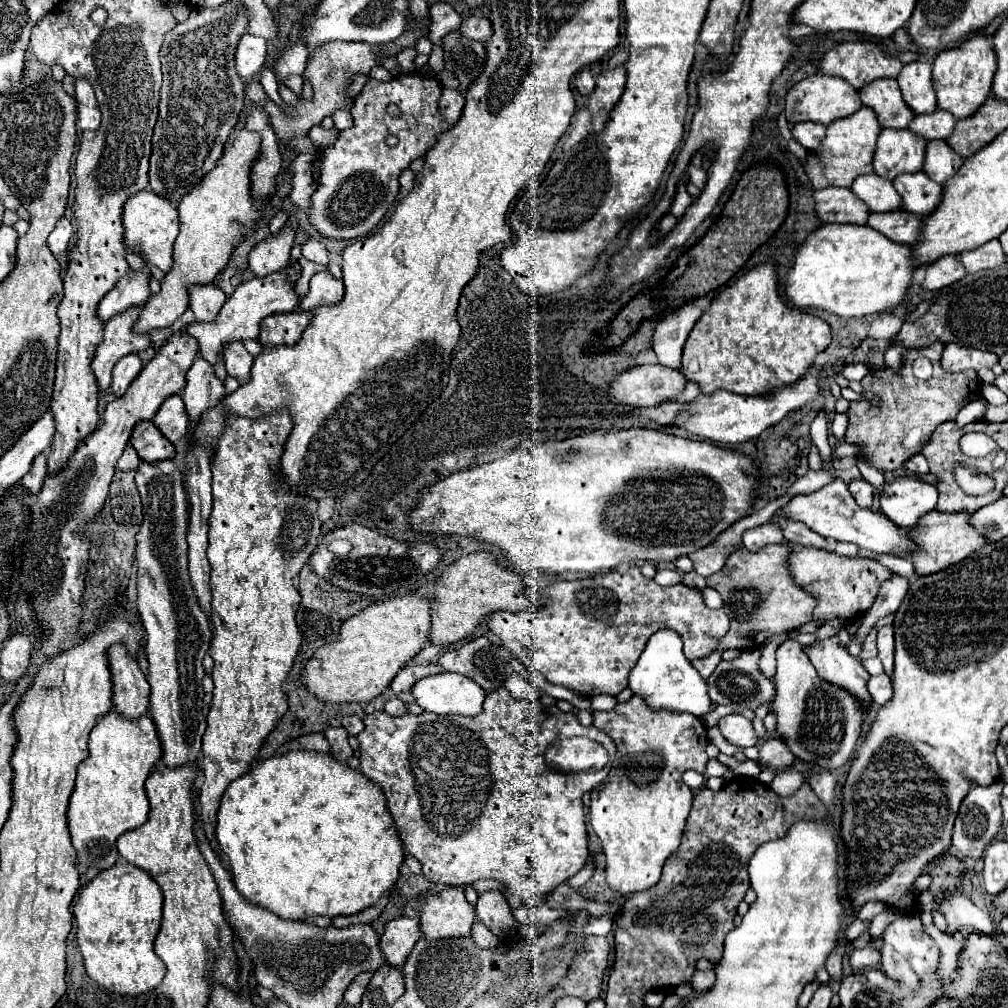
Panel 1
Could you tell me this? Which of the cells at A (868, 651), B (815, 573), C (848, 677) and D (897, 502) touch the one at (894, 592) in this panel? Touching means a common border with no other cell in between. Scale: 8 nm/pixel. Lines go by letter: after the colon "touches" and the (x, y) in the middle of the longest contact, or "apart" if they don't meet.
A: touches (863, 641)
B: touches (876, 594)
C: touches (851, 653)
D: apart

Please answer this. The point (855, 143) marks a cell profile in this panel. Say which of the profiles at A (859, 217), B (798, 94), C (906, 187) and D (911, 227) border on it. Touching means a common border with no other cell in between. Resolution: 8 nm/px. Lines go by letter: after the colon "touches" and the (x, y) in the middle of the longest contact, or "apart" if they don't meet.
A: touches (833, 186)
B: touches (846, 116)
C: apart
D: apart

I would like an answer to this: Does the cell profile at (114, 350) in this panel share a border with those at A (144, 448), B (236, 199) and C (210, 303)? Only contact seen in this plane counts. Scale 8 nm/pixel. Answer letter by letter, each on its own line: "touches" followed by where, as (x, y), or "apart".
A: apart
B: touches (134, 324)
C: apart

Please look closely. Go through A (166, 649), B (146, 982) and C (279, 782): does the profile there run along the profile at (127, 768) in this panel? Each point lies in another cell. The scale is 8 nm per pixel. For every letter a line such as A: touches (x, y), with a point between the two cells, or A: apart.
A: touches (156, 733)
B: touches (111, 865)
C: apart

